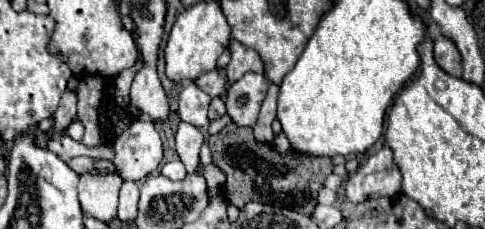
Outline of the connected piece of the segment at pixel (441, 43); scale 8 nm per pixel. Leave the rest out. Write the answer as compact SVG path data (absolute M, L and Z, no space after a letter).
M440 36L434 40L434 60L450 76L456 76L456 78L462 76L462 58L450 38Z

